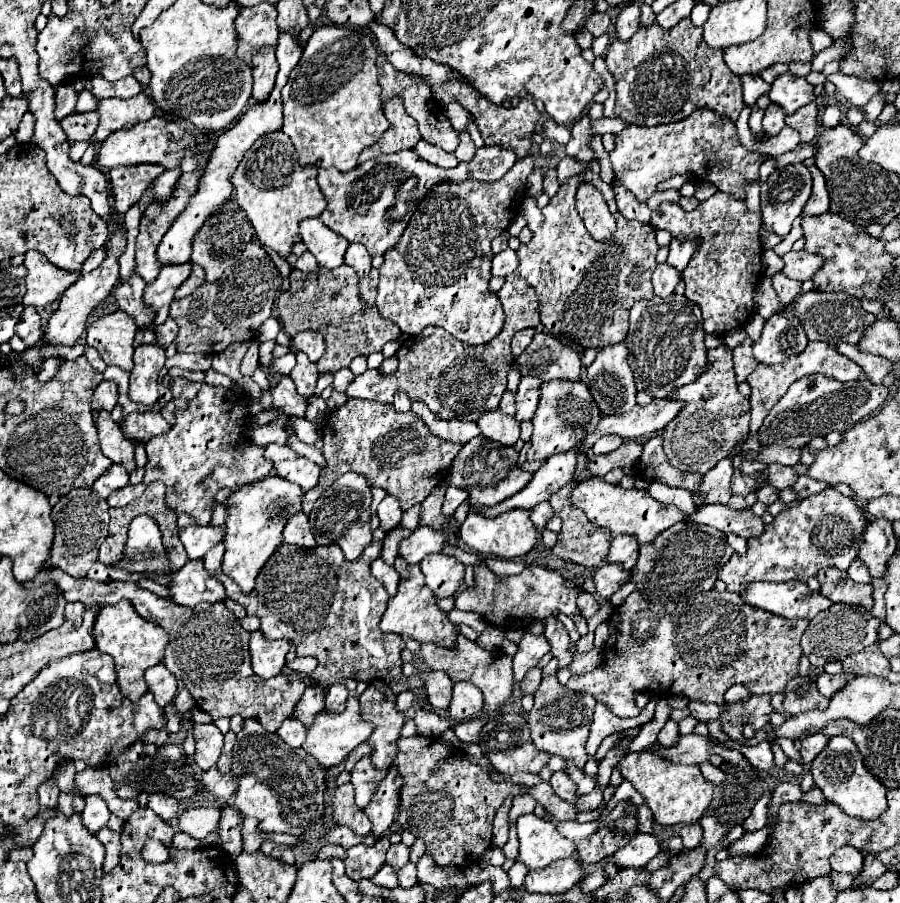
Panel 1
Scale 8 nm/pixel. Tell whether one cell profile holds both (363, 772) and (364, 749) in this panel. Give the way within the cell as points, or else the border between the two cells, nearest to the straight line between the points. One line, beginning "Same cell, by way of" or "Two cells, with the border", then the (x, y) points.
Two cells, with the border (350, 771), (355, 767), (355, 764), (357, 764), (357, 762), (361, 760), (361, 758), (364, 758), (365, 756), (370, 756)

